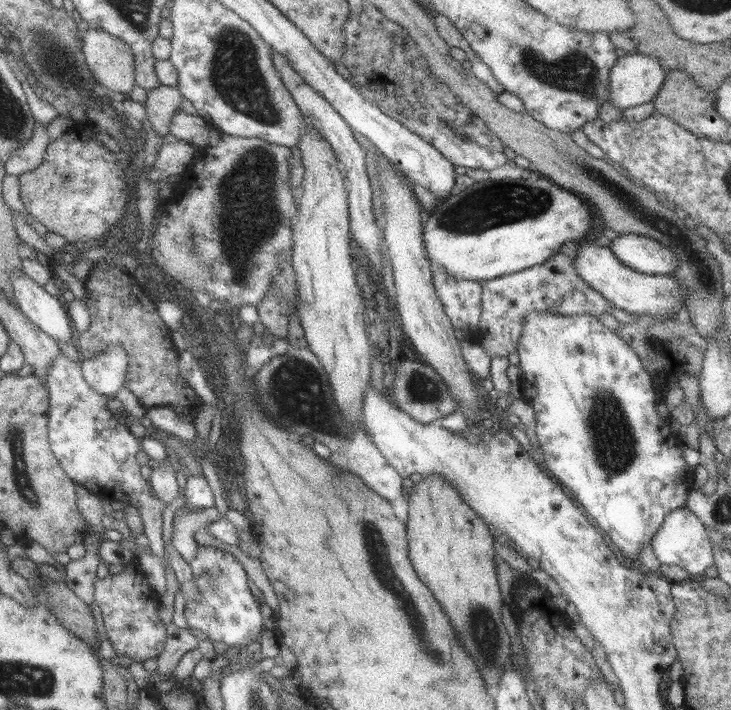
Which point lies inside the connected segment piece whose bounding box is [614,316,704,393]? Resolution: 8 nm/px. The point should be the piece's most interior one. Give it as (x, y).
(666, 361)

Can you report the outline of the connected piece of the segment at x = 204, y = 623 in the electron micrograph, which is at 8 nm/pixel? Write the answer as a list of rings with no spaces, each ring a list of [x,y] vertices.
[[[214,543],[210,546],[200,545],[197,555],[189,562],[192,574],[197,582],[198,592],[202,599],[200,601],[186,602],[184,616],[189,628],[198,628],[206,633],[212,642],[224,642],[229,648],[240,646],[241,654],[246,646],[252,641],[256,641],[261,635],[264,627],[264,616],[260,611],[260,605],[248,588],[249,576],[246,574],[244,567],[235,559],[233,554],[222,549],[221,545]]]

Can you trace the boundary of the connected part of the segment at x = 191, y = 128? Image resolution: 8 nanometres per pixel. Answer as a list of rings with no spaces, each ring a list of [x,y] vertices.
[[[178,110],[170,124],[170,134],[199,147],[208,145],[211,126],[200,116],[191,116]]]

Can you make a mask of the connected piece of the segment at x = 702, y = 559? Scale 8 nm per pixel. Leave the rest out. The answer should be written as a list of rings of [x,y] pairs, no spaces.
[[[687,506],[672,510],[664,519],[660,530],[652,537],[651,544],[654,554],[661,564],[684,567],[691,577],[702,578],[706,570],[715,564],[713,542],[710,530]]]

